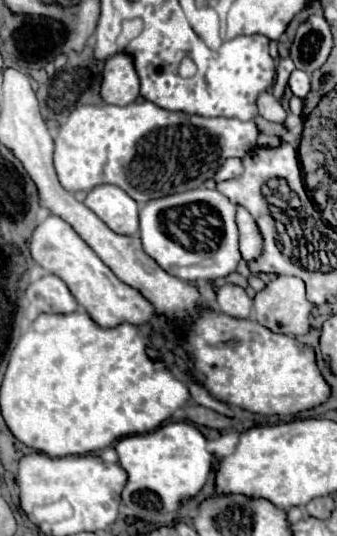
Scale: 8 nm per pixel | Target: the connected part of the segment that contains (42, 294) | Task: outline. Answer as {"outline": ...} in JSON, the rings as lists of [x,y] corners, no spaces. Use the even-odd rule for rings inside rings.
{"outline":[[[46,274],[26,290],[28,296],[28,318],[34,320],[42,312],[54,312],[54,314],[68,314],[78,310],[78,302],[68,290],[68,286],[54,274]]]}

